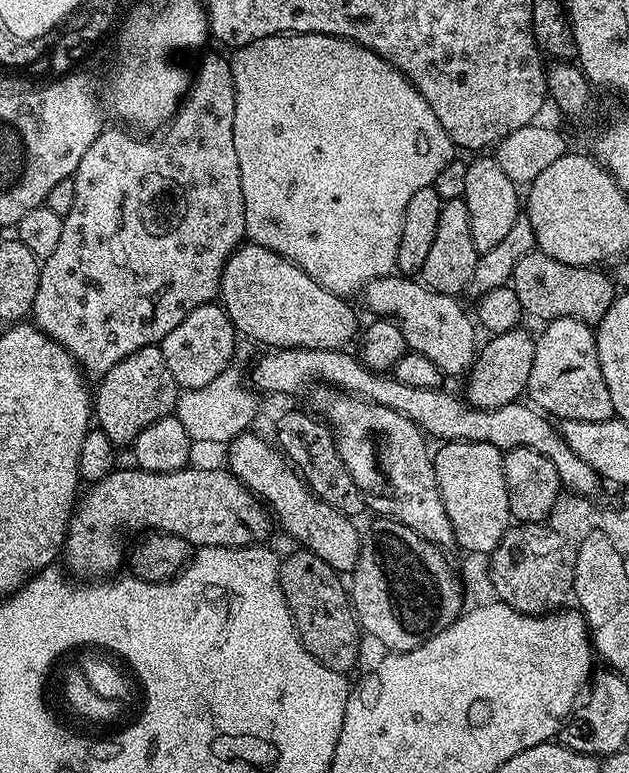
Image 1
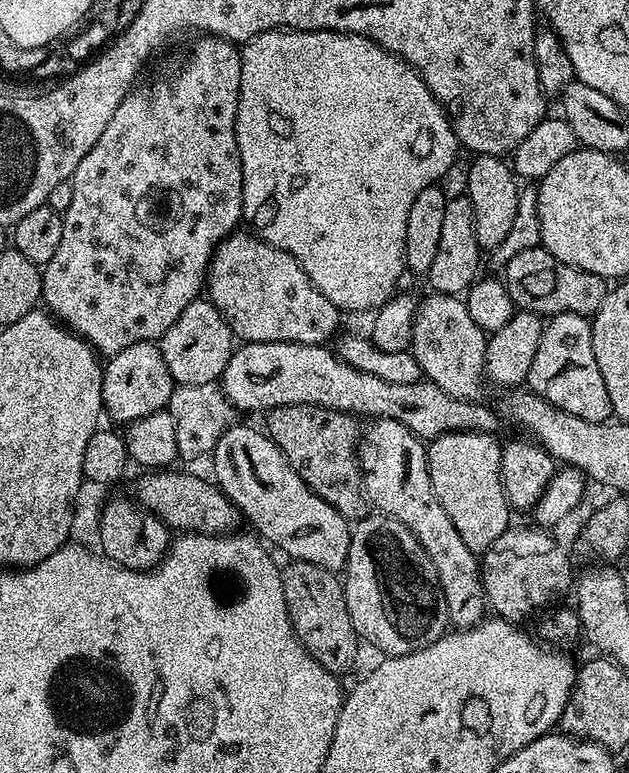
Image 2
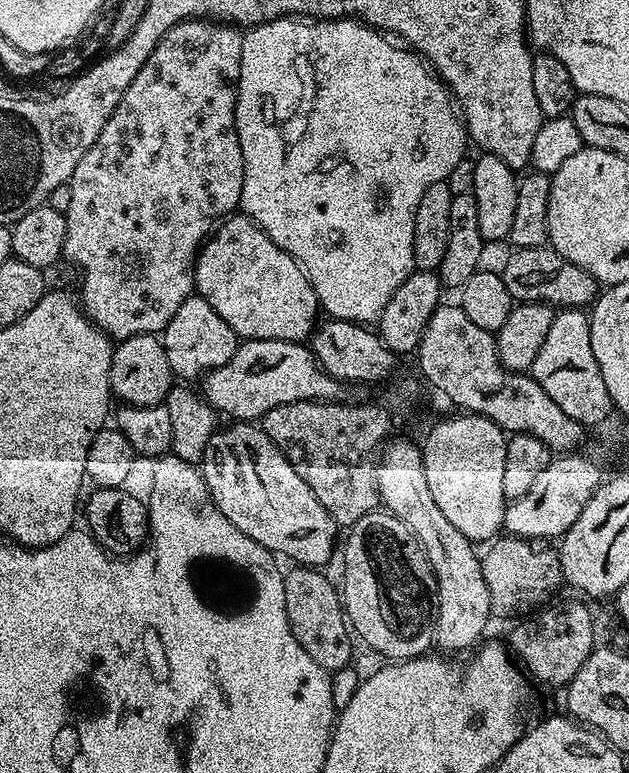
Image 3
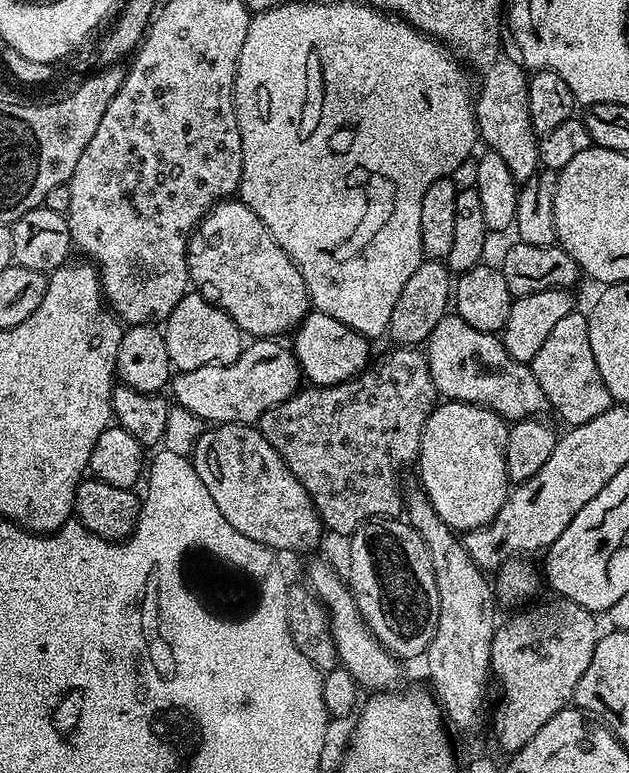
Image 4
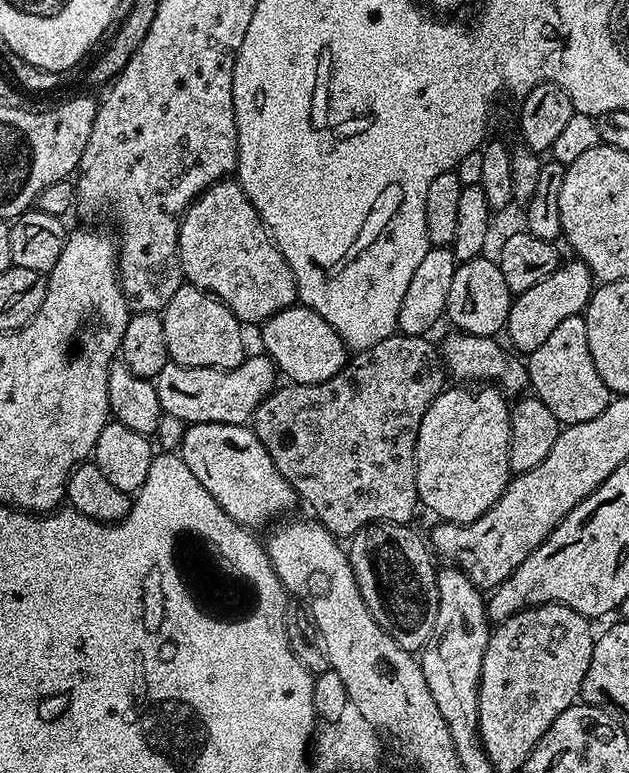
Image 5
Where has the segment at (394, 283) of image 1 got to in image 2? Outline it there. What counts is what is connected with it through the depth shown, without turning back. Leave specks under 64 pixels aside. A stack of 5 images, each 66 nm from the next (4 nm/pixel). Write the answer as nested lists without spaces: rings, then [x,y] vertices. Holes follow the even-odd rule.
[[[431,293],[428,296],[417,307],[410,347],[423,379],[446,390],[450,398],[479,401],[480,391],[486,385],[484,363],[488,336],[475,325],[468,305],[461,297],[440,293]]]

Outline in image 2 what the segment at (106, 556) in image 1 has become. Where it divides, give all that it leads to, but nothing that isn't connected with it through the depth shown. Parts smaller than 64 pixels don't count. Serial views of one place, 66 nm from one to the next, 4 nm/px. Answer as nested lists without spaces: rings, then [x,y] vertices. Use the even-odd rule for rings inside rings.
[[[152,470],[142,477],[136,484],[135,499],[149,512],[153,512],[160,520],[168,525],[169,529],[179,530],[181,533],[198,532],[206,536],[219,536],[233,531],[236,523],[241,523],[240,511],[226,498],[226,494],[216,487],[211,479],[192,476],[187,470]]]

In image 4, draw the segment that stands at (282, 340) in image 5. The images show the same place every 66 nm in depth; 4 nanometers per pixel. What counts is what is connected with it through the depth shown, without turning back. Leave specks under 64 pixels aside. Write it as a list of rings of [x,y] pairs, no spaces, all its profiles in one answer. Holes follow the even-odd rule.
[[[315,310],[309,311],[303,322],[294,330],[295,336],[292,349],[300,364],[300,371],[303,377],[315,387],[341,384],[369,367],[369,337],[350,330],[348,326],[338,322],[338,318],[330,318],[330,314],[322,314]]]

